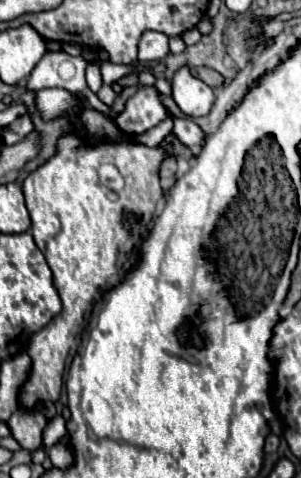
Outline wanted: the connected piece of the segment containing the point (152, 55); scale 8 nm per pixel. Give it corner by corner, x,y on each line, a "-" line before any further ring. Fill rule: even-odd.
146,31
138,45
138,61
162,61
170,53
168,37
158,31

